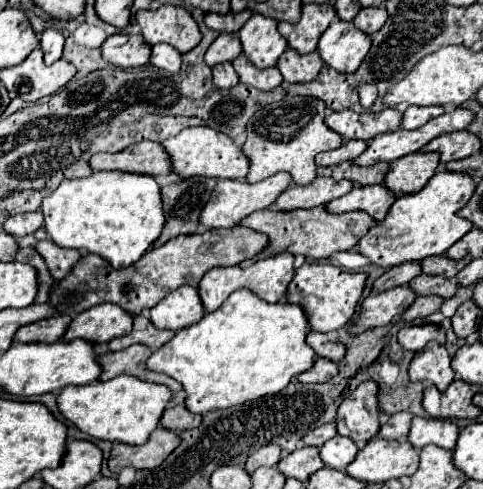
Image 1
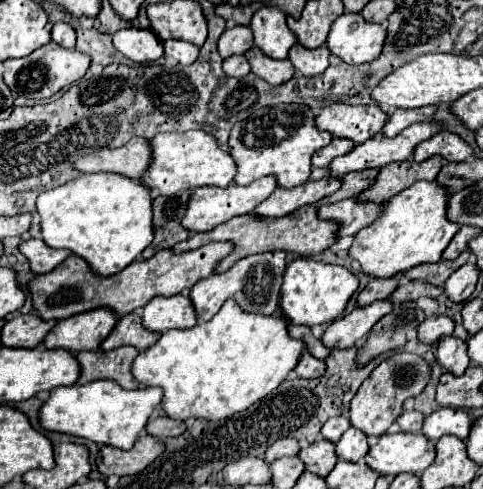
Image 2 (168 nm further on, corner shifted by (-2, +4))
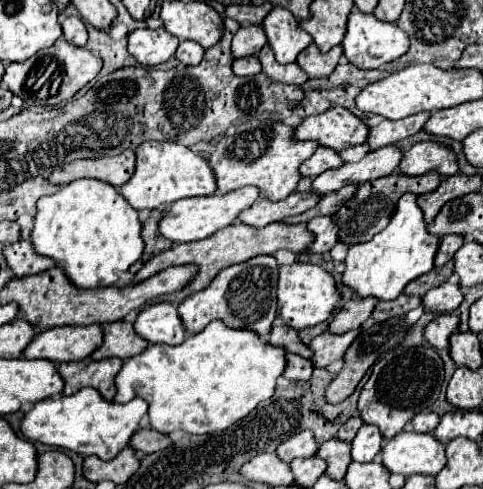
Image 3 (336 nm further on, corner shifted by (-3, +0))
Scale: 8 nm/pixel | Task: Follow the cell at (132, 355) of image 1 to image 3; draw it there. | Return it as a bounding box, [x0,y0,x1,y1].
[57,357,123,399]

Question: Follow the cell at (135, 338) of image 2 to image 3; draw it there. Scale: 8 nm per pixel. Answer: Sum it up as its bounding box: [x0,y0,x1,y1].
[91,319,149,361]

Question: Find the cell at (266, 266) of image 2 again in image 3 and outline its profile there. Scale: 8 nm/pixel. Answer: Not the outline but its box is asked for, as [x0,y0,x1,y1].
[179,255,279,337]

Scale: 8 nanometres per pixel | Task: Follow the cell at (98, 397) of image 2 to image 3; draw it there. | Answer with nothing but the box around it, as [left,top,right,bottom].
[21,387,149,459]

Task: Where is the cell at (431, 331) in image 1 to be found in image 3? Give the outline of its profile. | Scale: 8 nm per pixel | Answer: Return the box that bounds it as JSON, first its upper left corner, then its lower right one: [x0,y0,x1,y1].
[425,313,459,349]

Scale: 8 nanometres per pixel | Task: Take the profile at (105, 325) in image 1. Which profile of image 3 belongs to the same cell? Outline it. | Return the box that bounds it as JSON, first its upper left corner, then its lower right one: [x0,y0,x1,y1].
[23,325,103,363]

